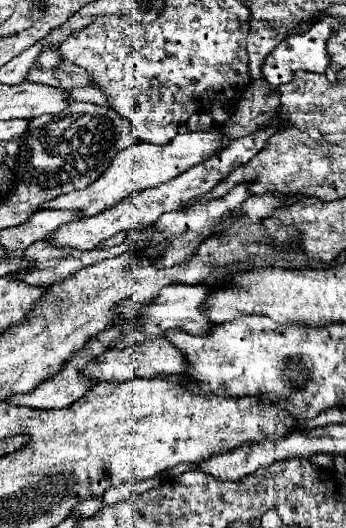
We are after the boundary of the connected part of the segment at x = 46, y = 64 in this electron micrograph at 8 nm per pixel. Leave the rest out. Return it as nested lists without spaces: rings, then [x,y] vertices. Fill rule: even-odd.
[[[48,46],[48,48],[38,56],[36,66],[48,70],[48,68],[58,68],[60,62],[62,62],[62,56],[60,56],[58,48],[56,48],[56,46]]]

